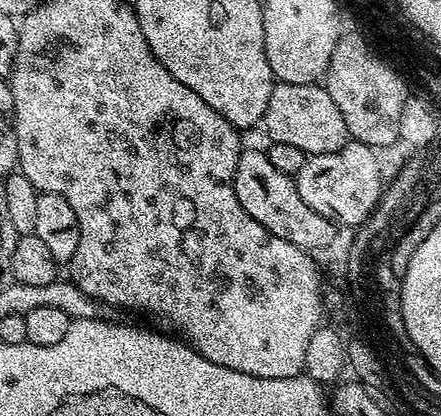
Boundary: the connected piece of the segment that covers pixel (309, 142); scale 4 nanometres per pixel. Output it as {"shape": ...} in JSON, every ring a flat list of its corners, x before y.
{"shape":[[273,83,270,102,264,111,262,128,268,131,267,139,271,143,298,146,298,150,308,156,337,152,350,140,342,113,338,111,338,106,334,106,334,98,330,98,327,88,319,83]]}

